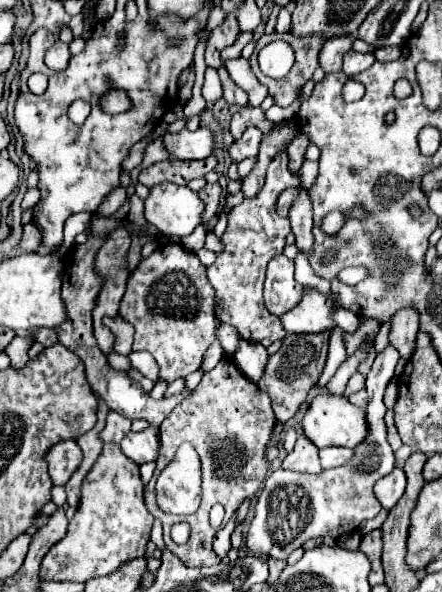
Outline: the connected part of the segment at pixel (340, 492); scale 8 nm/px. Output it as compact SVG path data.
M387 345L375 359L369 375L367 375L367 421L369 421L369 435L367 439L355 449L355 457L337 469L327 469L317 475L309 473L295 473L287 469L275 469L271 477L265 481L261 497L257 499L255 519L251 521L247 533L247 549L255 555L271 555L277 559L287 559L289 553L301 547L311 537L333 537L337 539L343 533L351 533L359 527L359 523L373 519L381 505L373 495L373 485L377 479L385 477L393 471L393 451L387 443L385 431L385 405L383 393L387 383L391 381L395 367L399 361L399 351Z

